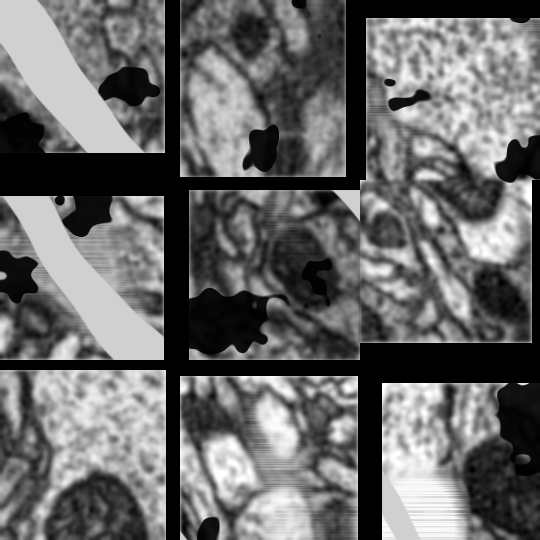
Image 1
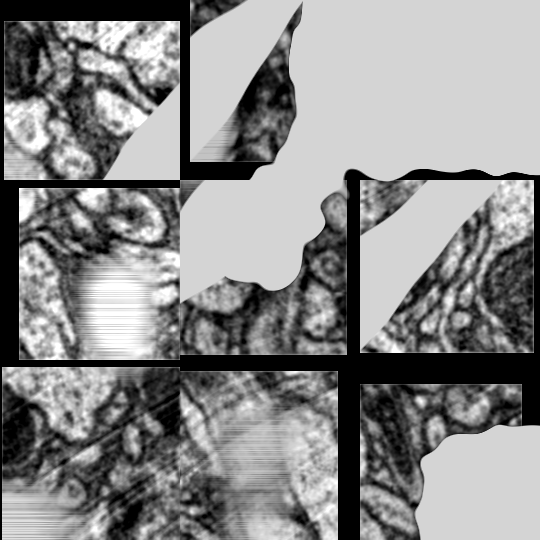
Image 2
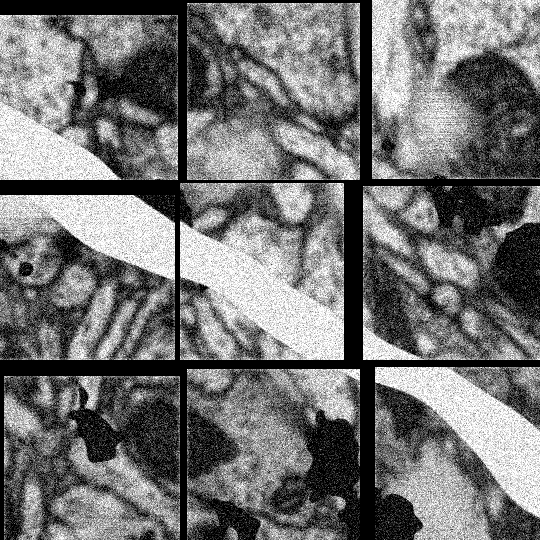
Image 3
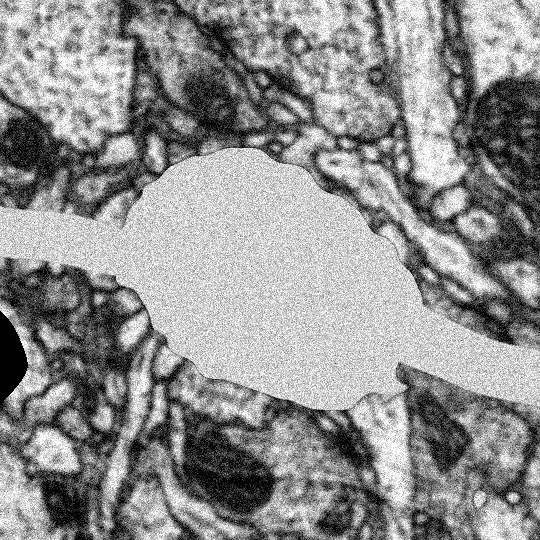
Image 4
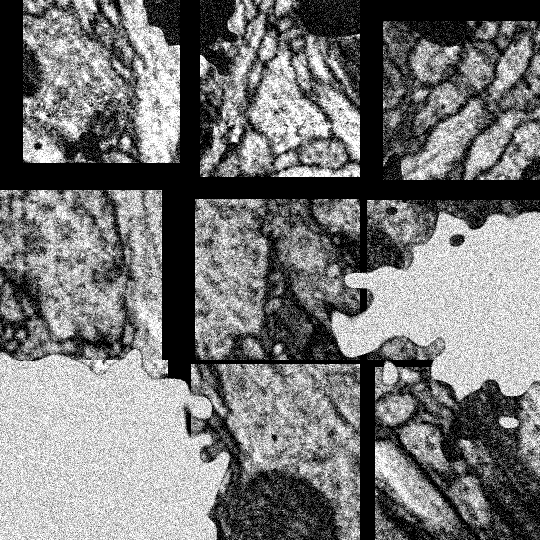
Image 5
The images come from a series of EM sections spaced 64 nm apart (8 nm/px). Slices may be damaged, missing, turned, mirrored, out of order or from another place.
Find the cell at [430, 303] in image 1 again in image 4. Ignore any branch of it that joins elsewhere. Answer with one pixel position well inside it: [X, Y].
[502, 315]

